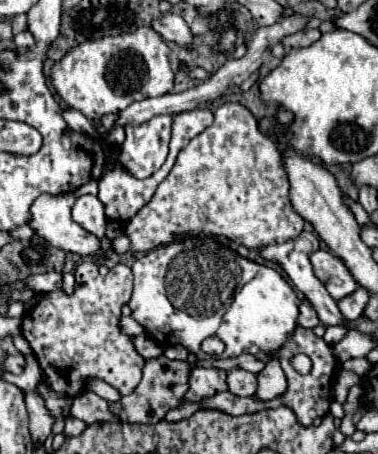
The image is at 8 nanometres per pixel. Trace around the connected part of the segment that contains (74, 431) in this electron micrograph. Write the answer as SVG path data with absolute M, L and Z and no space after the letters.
M68 417L68 419L66 419L66 427L64 427L64 435L66 435L66 437L74 437L74 435L80 435L80 433L82 433L86 427L88 427L88 425L86 425L84 421Z

